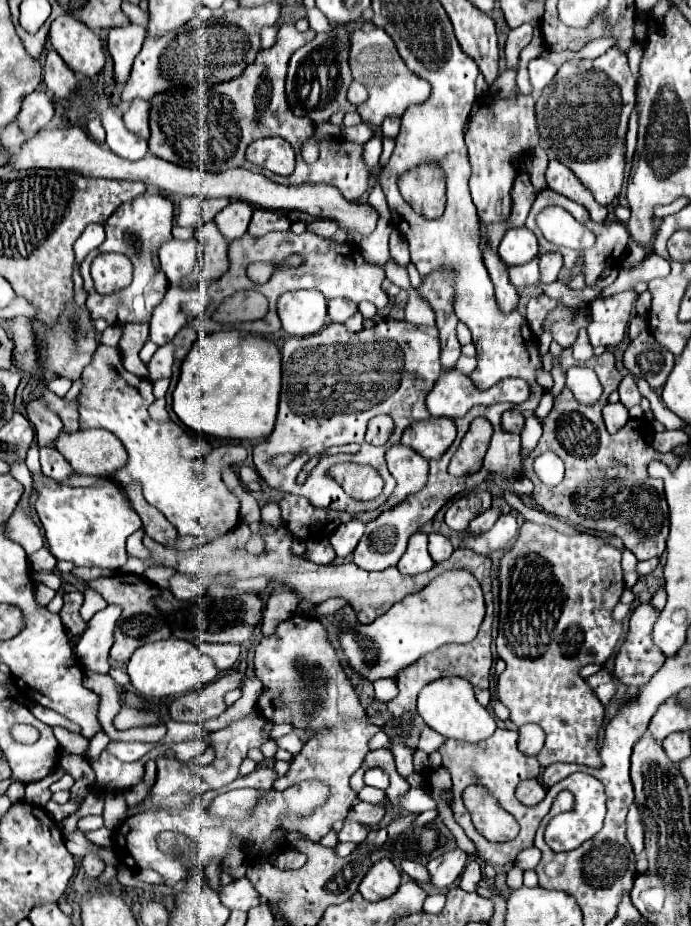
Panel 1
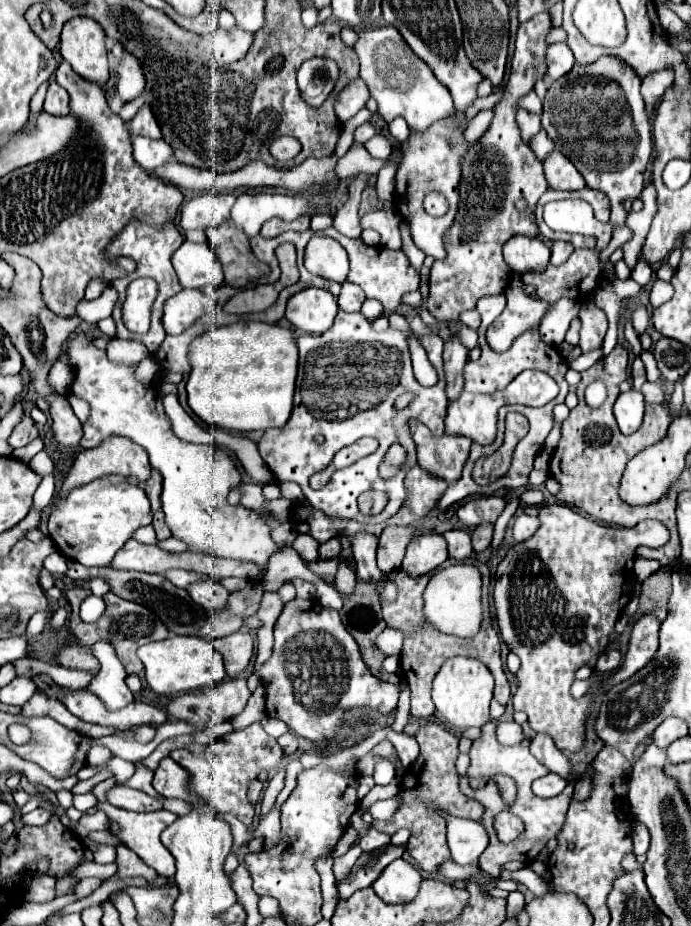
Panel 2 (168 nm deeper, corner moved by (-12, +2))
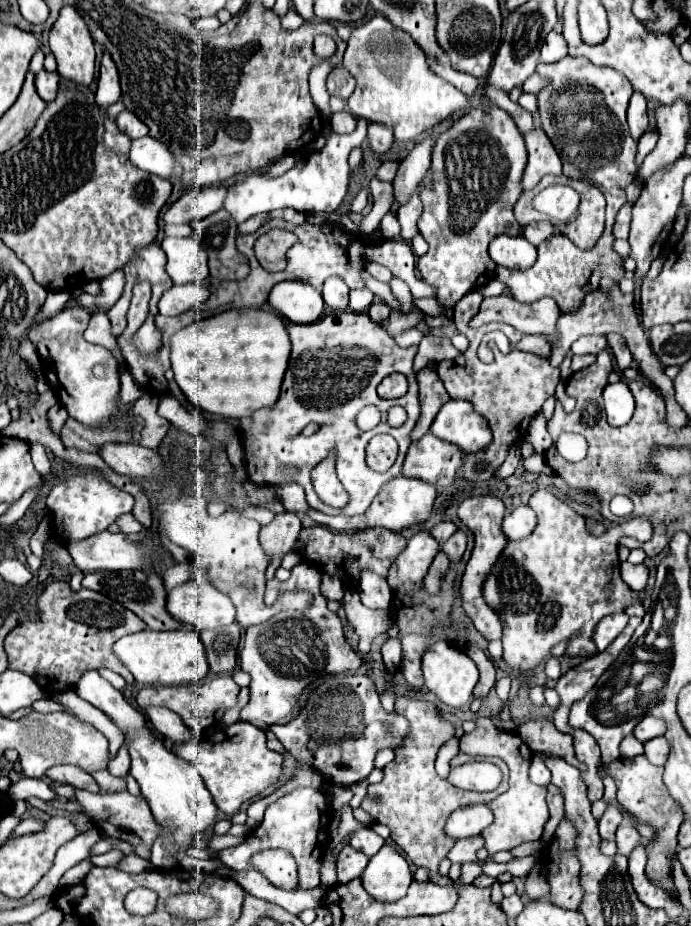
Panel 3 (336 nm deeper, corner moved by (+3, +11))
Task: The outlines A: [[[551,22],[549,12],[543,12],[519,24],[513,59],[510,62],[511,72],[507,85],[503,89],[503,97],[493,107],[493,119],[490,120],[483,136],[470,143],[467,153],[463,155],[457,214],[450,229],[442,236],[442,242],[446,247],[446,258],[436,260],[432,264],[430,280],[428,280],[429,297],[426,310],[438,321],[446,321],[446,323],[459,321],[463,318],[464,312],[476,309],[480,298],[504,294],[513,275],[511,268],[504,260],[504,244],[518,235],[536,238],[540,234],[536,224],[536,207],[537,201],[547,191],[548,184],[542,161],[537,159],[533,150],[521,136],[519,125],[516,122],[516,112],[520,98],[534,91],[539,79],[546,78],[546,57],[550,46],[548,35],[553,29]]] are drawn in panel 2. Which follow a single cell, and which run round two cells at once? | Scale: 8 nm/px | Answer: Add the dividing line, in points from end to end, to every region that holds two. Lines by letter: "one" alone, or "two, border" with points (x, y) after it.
A: one

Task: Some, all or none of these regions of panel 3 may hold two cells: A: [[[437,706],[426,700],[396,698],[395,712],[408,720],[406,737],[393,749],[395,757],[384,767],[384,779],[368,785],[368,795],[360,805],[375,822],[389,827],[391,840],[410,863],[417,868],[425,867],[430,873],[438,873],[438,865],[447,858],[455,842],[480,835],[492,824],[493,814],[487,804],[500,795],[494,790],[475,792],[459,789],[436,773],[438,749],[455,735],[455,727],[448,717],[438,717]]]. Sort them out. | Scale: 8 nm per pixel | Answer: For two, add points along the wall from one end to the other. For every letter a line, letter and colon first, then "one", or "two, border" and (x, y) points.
A: two, border (486, 804), (462, 806), (449, 816), (443, 826), (443, 832), (455, 841)

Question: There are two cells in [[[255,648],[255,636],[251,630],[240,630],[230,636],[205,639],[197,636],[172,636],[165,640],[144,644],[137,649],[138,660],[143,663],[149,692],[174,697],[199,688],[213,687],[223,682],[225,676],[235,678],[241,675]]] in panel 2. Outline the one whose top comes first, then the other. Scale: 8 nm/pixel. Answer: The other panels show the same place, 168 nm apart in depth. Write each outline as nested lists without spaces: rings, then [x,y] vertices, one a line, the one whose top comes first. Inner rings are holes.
[[[240,630],[211,641],[213,647],[223,655],[226,676],[231,678],[243,673],[255,652],[255,636],[251,630]]]
[[[172,636],[165,640],[144,644],[137,649],[138,660],[143,663],[149,692],[174,697],[199,688],[213,687],[226,676],[223,655],[213,647],[210,639],[197,636]]]

